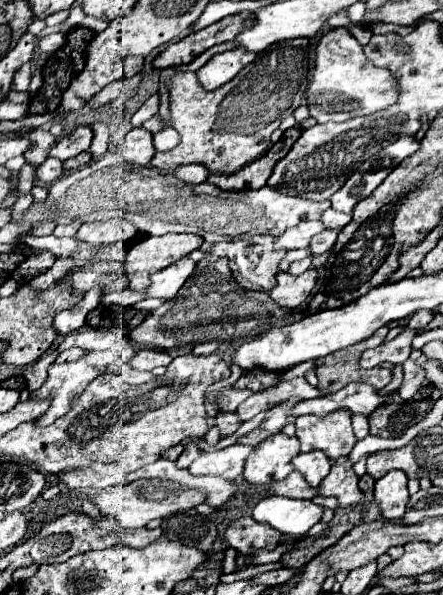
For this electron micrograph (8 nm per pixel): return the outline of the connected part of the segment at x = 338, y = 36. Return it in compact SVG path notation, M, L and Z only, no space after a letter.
M334 28L322 34L316 42L316 66L308 90L304 94L304 102L310 110L310 116L318 122L344 122L348 118L366 116L378 112L398 98L396 80L384 68L374 66L356 38L350 34L348 28Z

